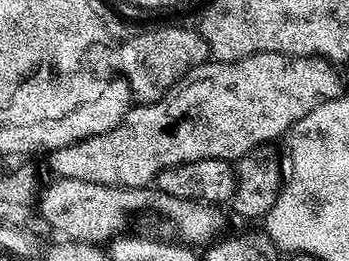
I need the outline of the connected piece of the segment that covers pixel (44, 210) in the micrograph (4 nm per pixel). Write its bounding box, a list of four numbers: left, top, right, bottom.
[38,178,224,244]

